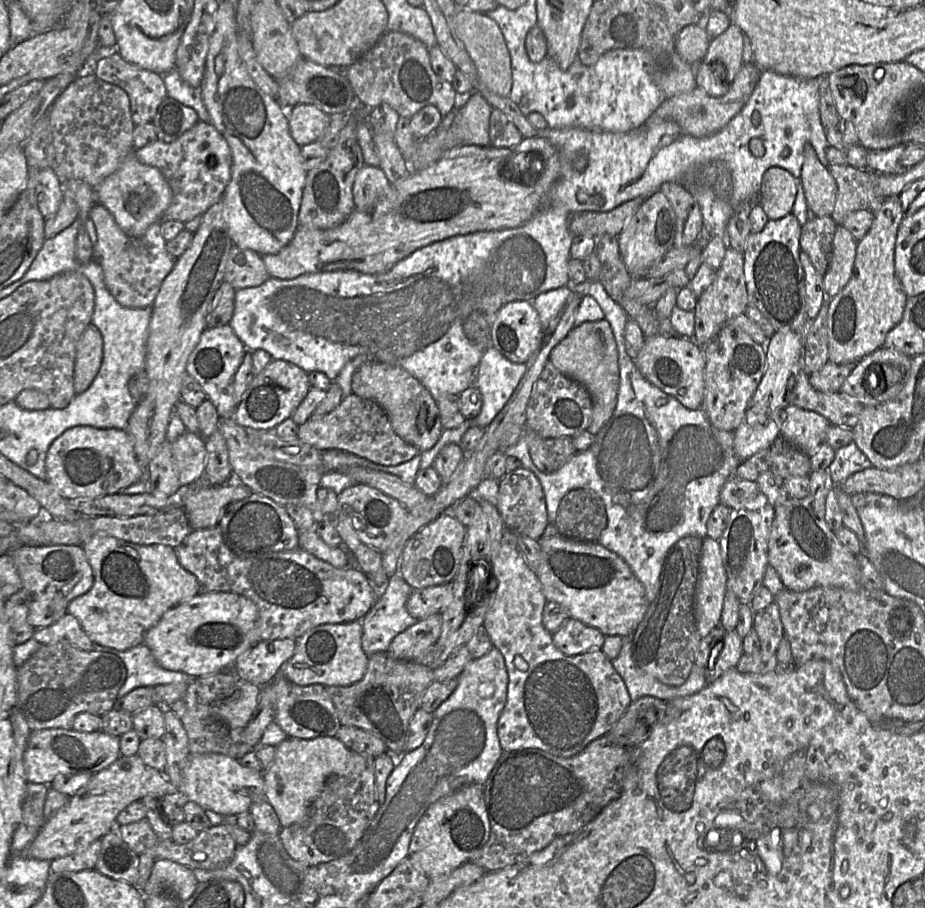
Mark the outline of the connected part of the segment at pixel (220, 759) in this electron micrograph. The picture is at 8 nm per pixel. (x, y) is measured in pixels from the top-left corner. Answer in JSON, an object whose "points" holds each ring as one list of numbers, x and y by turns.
{"points":[[219,753,190,754,179,791,204,810,209,809,222,816,248,812,254,803,265,800,263,773,246,768,239,760]]}

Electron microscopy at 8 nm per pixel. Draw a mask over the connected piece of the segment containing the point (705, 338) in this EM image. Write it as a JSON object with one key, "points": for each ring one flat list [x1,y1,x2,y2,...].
{"points":[[728,247,712,284,701,294,694,309,695,329,694,342,703,347,707,345,725,326,748,307,748,295,744,275,744,254]]}

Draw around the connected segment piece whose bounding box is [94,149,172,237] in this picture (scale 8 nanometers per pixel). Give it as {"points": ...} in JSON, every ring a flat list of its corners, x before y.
{"points":[[135,149,122,161,119,168,113,174,106,177,94,189,95,189,95,192,96,192,97,201,109,210,109,212,113,215,116,223,119,225,119,227,127,235,129,235,131,237,140,237,140,236,144,235,144,233,146,232,146,230,149,228,150,225,152,225,153,223,156,223,158,221,161,222,162,220,164,220,164,213,165,213,165,211,167,210,167,208,169,207,169,205,172,201,172,190,171,190,167,180,163,176,163,174,159,171,158,168,141,163,135,156]]}

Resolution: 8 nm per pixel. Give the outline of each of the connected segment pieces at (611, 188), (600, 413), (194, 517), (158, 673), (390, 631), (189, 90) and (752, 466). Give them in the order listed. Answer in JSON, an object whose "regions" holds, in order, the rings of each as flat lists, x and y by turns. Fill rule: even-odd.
{"regions":[[[762,71,758,84,751,95,748,102,742,108,742,110,732,118,729,123,719,130,718,132,709,135,707,137,693,137,680,131,679,126,673,121,663,121,662,123,649,123,643,124,642,126,630,130,628,132,610,132,601,131,595,129,585,128,564,128,564,129,550,129,546,128,540,130,539,135,547,139,557,150,560,159,560,174,556,182,553,184,549,191,546,205,529,221,521,226,515,228,491,230,491,231,478,231,465,235,457,235,449,237,447,239,437,241,421,247,415,250,406,258,397,262,391,269,380,274,364,274,355,270,338,270,331,272,318,272,304,274,294,279,282,280,277,278,269,278,266,282,257,287,248,287,240,290,236,290,235,301,234,301,234,313,229,325,233,329,234,333,241,340,244,346,249,351,265,350,275,360,285,360,300,367,306,373,319,371,324,373,330,380,334,381,339,375,344,365,351,361,358,355,367,355,373,357,375,361,387,363,395,366,399,366,415,378,417,378,431,393,435,401,439,400,443,395,456,394,459,395,465,389,470,386,476,386,482,394,482,407,481,411,474,419,466,419,460,426,451,429,444,429,437,443,429,450,420,452,421,462,419,469,425,469,433,466,433,462,439,452,450,443,459,444,461,442,464,433,472,426,479,426,486,428,496,417,496,415,506,405,508,400,513,395,514,391,518,387,523,375,526,371,524,363,514,363,508,360,503,354,501,354,493,345,490,345,486,349,480,349,469,341,463,331,464,321,473,313,481,312,484,314,492,325,498,311,507,303,512,301,526,300,532,301,539,294,560,288,567,287,569,281,568,275,568,260,570,259,570,246,574,235,568,229,568,217,574,212,609,212,614,208,622,205,625,202,633,200,638,197,647,198,660,190,662,184,666,182,682,182,682,179,686,177,692,170,699,167,704,167,711,162,725,162,731,173,731,186,729,188,729,199,724,198,724,195,717,194,713,188,704,184,704,176,697,176,691,182,684,184,695,196,702,213,703,218,703,239,713,237,725,237,726,227,729,218,732,216,735,206,740,203,753,203,755,198,759,198,759,192,762,185,762,179,764,173,771,167,780,167,787,170,797,180,801,180,801,172,804,164,804,147,809,142,808,134,816,134,819,131,816,123,819,114,819,83,820,78,800,79,791,76,784,76,777,74,773,71],[752,139,760,139,765,149,765,154,762,157,755,157,750,149,749,143],[577,156,585,156,587,158,587,165,582,172,576,171,572,168,572,162],[583,191,588,195,588,200,585,203,580,203,577,199,577,193]],[[604,318,599,321,583,322,574,326,571,331,552,349,549,360,564,375,582,384,592,399,592,418,587,431,596,435,612,416,620,383,618,350,610,323]],[[231,478,219,486,209,486,188,498,183,510,192,530,217,526,227,506,249,497,252,491]],[[93,644,93,651,104,652,117,656,126,667,127,677,120,688,117,699,121,699,129,692,140,687,155,687,174,683,190,684,194,678,183,672,166,670,158,665,150,649,140,644,127,651]],[[399,571,394,573,386,588,378,591,378,599,369,612,362,618,362,649,369,657,374,653,387,651,395,636,418,620,411,616,406,609,406,602,413,588,403,579]],[[175,69,163,75,163,80,169,97,174,98,183,105,193,108,200,121,210,122,210,115,203,103,200,87,189,86,181,79]],[[779,436,768,447,741,462,734,475,739,479,756,481,763,472,782,478,809,477,812,472,810,457]]]}

